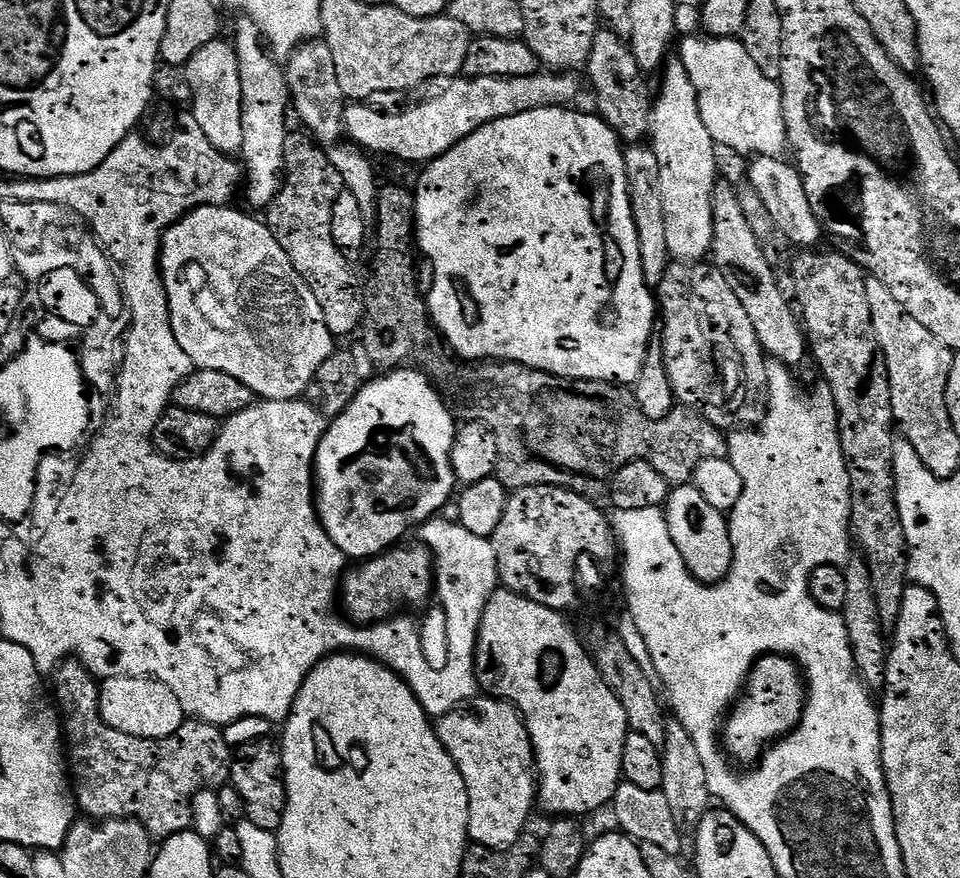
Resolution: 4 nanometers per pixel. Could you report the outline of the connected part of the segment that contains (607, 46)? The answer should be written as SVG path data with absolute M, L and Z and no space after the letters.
M604 26L597 31L594 38L594 46L592 53L586 65L586 73L588 72L588 80L592 83L592 88L596 91L596 108L601 120L605 120L620 137L625 145L631 146L641 143L649 135L650 121L652 119L653 97L648 97L648 84L645 73L640 71L638 62L634 58L631 47L625 42L621 36L614 34L611 28Z

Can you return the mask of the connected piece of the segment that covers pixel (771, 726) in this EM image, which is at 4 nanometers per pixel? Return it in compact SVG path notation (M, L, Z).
M786 656L760 657L752 667L742 695L727 713L722 728L722 744L727 755L733 761L741 760L744 766L759 761L769 745L796 729L805 703L806 681L800 665Z

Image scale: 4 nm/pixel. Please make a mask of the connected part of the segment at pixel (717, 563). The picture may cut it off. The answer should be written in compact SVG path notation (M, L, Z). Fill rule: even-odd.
M692 484L673 487L663 505L664 521L670 530L670 538L682 554L682 562L695 580L704 584L717 584L724 580L732 568L732 532L728 529L729 517L714 510L706 498Z

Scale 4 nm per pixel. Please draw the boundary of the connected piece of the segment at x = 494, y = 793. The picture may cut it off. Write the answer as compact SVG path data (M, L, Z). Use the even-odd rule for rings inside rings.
M480 694L439 717L434 727L442 746L450 754L450 758L454 758L454 766L458 766L466 782L466 794L470 802L469 841L473 845L481 844L487 848L509 848L518 843L521 836L525 835L527 828L524 827L528 824L532 804L534 808L538 800L536 758L532 755L532 739L528 736L520 711L504 700Z

